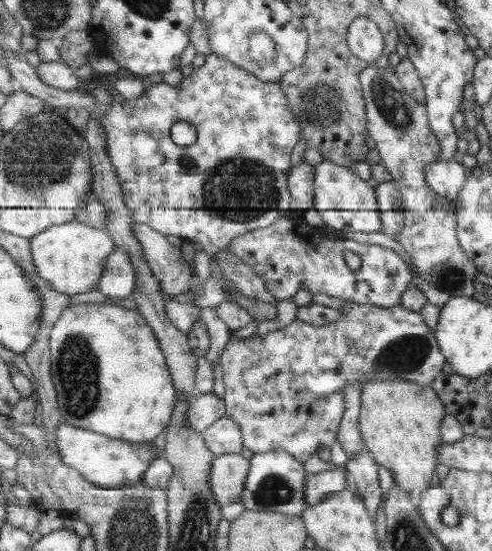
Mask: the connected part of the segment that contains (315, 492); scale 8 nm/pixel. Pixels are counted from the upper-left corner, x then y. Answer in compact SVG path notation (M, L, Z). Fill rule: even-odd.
M346 465L332 470L320 471L318 474L308 473L305 486L307 504L314 506L330 493L348 488L351 485L350 473L348 476L346 476Z

